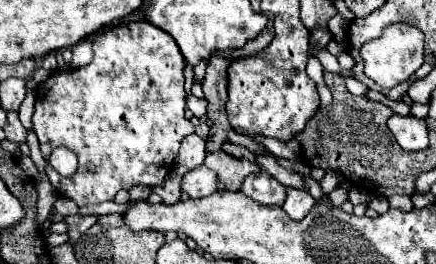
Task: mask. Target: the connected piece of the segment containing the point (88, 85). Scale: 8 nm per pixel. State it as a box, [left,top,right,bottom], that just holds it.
[32,22,194,206]

